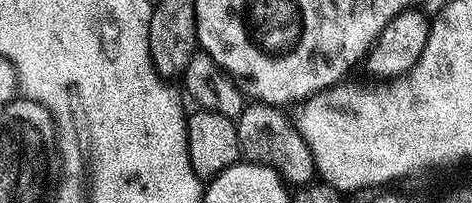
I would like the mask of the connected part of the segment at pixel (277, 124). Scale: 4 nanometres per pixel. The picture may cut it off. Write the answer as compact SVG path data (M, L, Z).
M250 101L244 112L235 120L241 156L246 162L258 162L261 166L270 166L290 187L308 186L315 178L313 153L307 140L303 140L303 136L297 130L296 121L285 114L288 113L280 106L268 106L266 102Z

